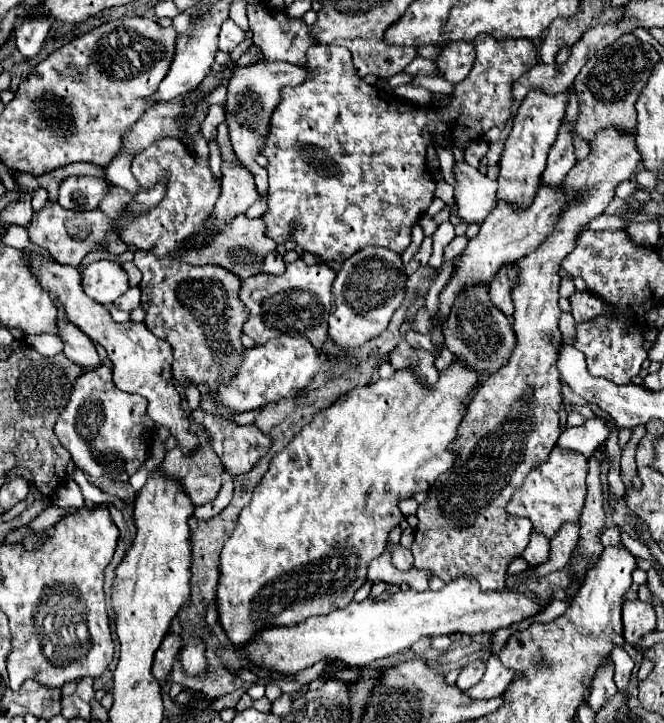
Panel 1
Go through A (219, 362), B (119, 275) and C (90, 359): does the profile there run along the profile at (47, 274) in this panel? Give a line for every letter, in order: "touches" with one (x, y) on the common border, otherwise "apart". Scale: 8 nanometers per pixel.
A: touches (164, 340)
B: touches (87, 294)
C: touches (80, 330)

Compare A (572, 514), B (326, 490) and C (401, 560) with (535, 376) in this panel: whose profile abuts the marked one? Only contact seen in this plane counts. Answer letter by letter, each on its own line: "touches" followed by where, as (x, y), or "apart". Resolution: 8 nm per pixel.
A: touches (519, 486)
B: touches (455, 437)
C: touches (413, 558)

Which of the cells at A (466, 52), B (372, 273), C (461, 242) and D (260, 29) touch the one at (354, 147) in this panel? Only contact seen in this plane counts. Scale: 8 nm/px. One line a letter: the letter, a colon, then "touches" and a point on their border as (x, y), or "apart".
A: touches (472, 65)
B: touches (376, 246)
C: apart
D: touches (306, 53)

